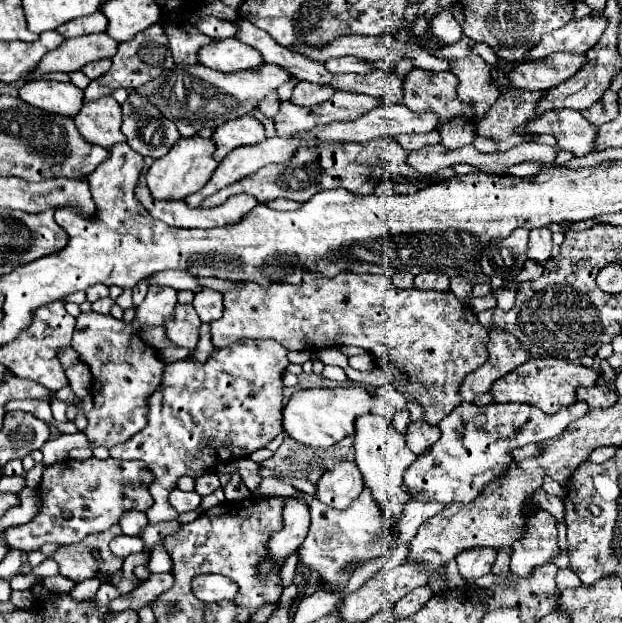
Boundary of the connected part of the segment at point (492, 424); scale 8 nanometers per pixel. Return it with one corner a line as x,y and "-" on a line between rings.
584,401
563,407
556,415
546,415
532,405
520,403
490,403
484,407
460,403
438,423
442,437
406,469
404,483
408,493
414,501
422,503
472,503
490,481
506,477
508,465
514,461
510,455
512,449
552,439
588,411
589,406

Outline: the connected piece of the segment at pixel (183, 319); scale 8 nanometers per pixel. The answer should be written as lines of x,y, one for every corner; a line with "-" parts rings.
178,303
176,305
176,317
174,321
168,321
168,325
164,327
168,331
168,337
178,345
178,347
186,347
186,349
194,349
200,337
200,327
202,321
196,315
192,303

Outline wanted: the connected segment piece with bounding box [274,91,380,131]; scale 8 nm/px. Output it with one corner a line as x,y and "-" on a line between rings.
336,91
328,101
314,107
298,107
290,101
282,103
274,125
302,125
302,131
308,131
314,125
326,125
328,121
356,121
378,105
378,97
354,91

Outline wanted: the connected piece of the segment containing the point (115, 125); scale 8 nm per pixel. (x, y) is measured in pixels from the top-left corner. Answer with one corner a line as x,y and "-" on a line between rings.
110,95
100,97
100,101
94,103
84,103
84,107
74,117
80,135
92,145
100,145
104,149
110,149
116,143
124,143
120,121
122,107

